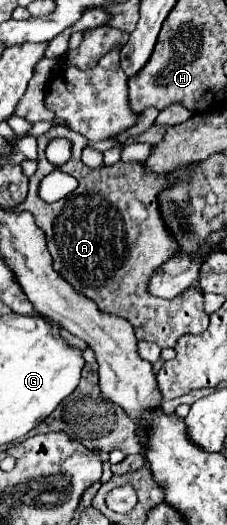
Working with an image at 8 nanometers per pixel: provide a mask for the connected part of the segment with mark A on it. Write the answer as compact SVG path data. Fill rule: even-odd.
M62 126L50 128L50 132L38 136L38 170L30 178L30 190L28 198L20 206L20 210L28 210L34 214L36 224L46 232L48 244L50 244L50 254L54 256L54 264L58 272L84 296L92 298L102 312L108 312L112 316L120 316L128 320L134 326L136 338L154 342L160 348L172 348L182 334L198 334L208 328L208 316L202 310L202 290L200 288L188 288L184 294L166 300L152 296L148 292L150 278L154 272L170 258L180 254L180 244L176 244L174 234L166 228L160 208L158 208L158 194L166 188L170 188L176 178L186 178L188 172L192 172L192 166L178 166L176 170L168 174L154 174L150 168L146 168L140 162L116 162L114 166L102 166L98 170L92 170L82 164L80 160L80 150L82 150L82 136L78 132L72 132ZM52 138L68 138L72 142L72 158L60 166L62 172L72 174L78 180L78 190L66 196L64 200L58 200L54 204L44 204L44 200L38 196L38 180L42 180L46 174L54 170L54 166L46 160L44 148Z

